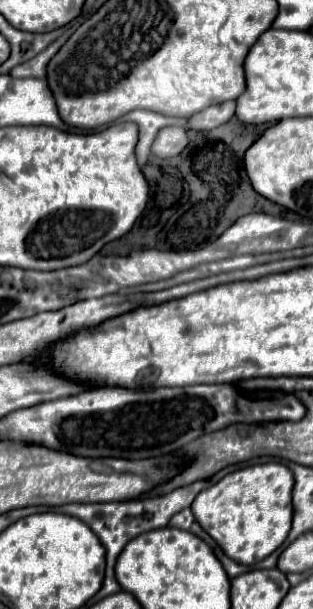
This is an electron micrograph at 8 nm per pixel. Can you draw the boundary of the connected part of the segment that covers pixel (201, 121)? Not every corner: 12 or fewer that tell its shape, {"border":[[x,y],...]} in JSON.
{"border":[[235,102],[205,108],[189,118],[193,130],[213,130],[235,116]]}

